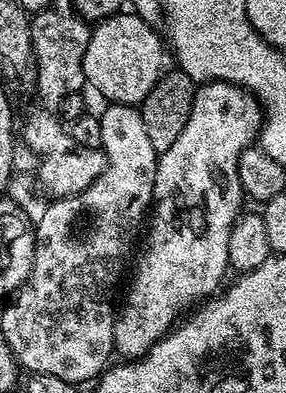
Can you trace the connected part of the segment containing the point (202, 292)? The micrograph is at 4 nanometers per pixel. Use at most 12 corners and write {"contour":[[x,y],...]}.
{"contour":[[197,88],[116,315],[144,356],[221,288],[262,106]]}

